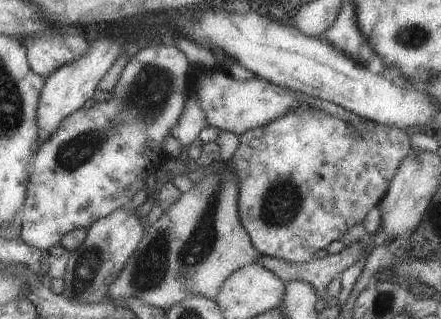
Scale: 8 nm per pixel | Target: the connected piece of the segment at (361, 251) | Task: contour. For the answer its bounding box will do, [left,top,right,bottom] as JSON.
[256,233,378,299]

